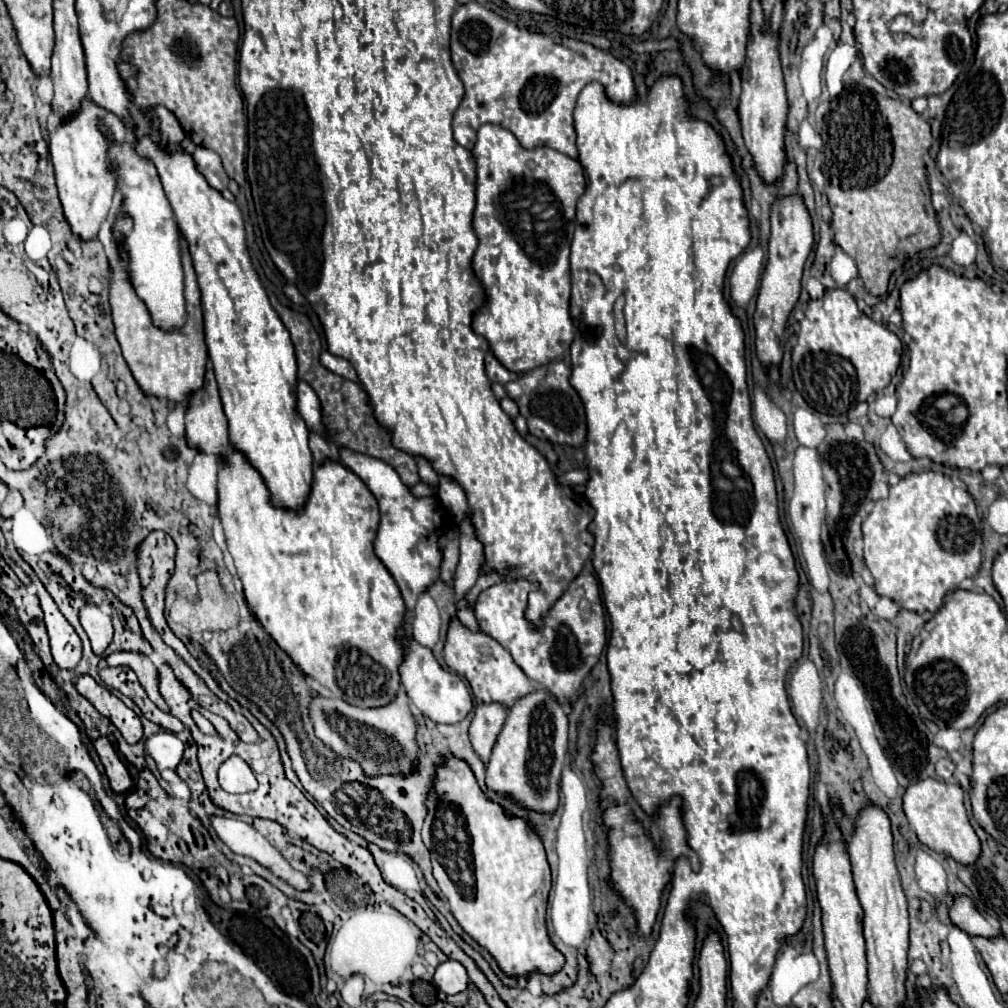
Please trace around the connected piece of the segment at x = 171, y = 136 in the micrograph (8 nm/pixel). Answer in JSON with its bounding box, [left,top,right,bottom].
[154,106,186,144]

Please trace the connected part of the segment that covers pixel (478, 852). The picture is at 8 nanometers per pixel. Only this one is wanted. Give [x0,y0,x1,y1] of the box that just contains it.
[422,758,564,976]

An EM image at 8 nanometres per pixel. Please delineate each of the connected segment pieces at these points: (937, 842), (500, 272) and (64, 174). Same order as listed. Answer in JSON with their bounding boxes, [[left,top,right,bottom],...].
[[902,778,980,864],[472,124,586,374],[50,100,133,242]]

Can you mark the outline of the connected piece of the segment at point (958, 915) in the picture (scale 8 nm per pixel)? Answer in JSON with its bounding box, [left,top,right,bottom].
[950,896,1002,938]

